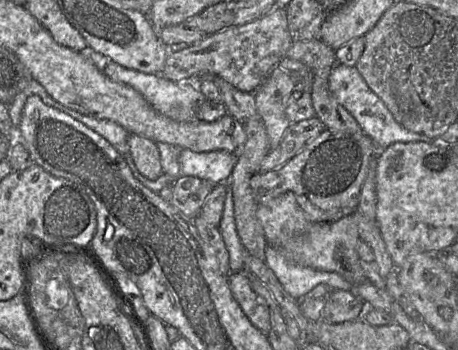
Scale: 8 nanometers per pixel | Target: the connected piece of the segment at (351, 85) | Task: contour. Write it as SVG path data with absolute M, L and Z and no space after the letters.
M336 64L329 77L329 89L336 99L359 123L364 134L368 135L379 150L388 148L396 142L426 142L433 144L433 139L408 131L396 122L384 102L369 88L355 66Z

